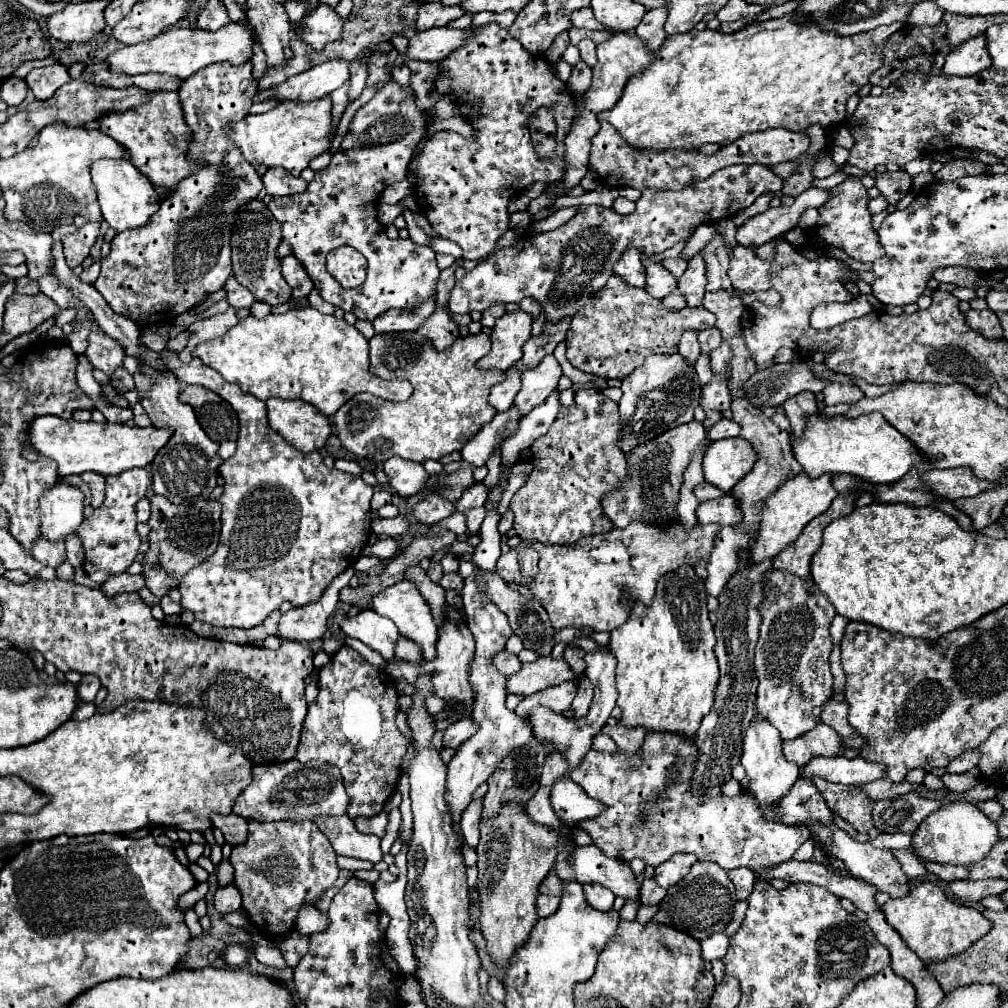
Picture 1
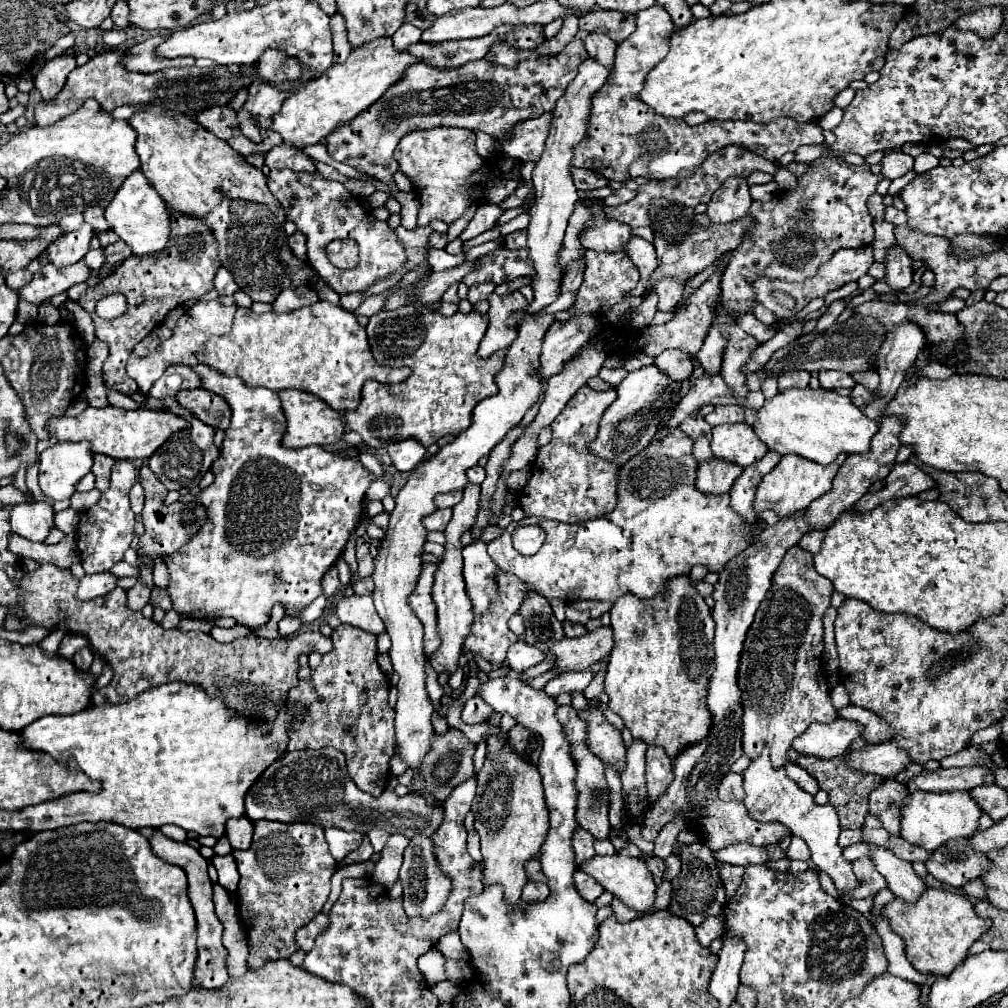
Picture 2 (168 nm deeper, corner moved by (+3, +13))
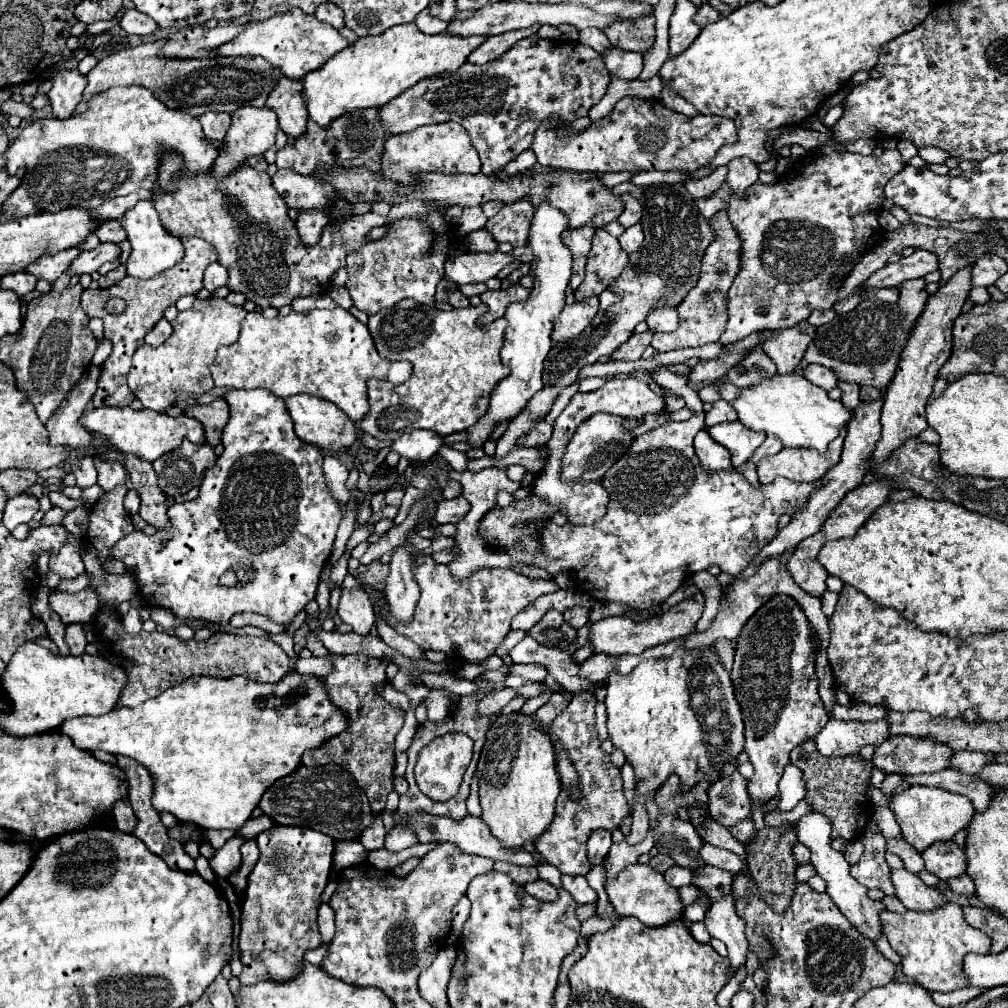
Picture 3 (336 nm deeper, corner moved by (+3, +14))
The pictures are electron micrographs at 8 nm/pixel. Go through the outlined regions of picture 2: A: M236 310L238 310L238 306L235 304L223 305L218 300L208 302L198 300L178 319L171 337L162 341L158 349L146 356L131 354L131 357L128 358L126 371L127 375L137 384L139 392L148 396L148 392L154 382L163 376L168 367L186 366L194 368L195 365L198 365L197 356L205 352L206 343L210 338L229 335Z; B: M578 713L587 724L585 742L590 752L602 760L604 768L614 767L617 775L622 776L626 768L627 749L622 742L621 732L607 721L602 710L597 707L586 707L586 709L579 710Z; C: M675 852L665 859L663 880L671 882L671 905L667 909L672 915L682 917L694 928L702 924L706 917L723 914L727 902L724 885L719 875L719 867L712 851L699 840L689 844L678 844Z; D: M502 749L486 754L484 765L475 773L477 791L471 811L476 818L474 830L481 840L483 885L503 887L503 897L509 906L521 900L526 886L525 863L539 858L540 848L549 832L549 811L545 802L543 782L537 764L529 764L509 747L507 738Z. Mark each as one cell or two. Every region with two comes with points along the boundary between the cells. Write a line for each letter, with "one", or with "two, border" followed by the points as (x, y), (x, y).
A: one
B: one
C: two, border (675, 852), (680, 862), (680, 870), (671, 882)
D: one

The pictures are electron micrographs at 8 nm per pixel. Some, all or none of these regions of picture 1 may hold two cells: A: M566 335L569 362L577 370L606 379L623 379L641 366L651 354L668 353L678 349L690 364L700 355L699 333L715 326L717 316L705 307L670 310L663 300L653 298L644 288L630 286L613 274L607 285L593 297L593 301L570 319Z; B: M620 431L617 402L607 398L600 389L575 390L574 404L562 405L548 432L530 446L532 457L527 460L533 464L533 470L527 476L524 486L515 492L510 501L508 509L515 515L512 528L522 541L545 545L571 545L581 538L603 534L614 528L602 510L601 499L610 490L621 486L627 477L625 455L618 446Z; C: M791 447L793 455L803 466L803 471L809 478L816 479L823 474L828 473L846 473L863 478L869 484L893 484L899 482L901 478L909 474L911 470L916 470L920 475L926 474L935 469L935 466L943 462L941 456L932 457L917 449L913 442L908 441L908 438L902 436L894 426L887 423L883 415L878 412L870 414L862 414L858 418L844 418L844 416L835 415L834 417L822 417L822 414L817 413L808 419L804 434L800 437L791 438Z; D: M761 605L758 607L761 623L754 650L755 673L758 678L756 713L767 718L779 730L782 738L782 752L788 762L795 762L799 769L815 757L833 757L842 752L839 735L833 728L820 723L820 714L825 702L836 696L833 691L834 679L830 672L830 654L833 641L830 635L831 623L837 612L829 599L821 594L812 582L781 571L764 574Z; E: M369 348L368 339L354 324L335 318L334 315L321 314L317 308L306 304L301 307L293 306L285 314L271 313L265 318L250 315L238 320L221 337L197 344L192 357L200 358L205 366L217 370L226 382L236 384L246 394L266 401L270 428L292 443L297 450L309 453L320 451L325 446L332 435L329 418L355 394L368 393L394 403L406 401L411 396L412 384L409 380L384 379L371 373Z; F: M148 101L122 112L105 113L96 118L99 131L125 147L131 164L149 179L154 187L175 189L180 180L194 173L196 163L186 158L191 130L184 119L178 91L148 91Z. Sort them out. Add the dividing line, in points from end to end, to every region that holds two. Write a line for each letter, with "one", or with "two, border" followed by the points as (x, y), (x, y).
A: two, border (699, 332), (691, 328), (686, 329), (680, 336), (677, 347)
B: one
C: one
D: two, border (820, 723), (808, 732), (782, 741)
E: two, border (266, 401), (273, 396), (302, 399), (314, 405), (328, 418)
F: one

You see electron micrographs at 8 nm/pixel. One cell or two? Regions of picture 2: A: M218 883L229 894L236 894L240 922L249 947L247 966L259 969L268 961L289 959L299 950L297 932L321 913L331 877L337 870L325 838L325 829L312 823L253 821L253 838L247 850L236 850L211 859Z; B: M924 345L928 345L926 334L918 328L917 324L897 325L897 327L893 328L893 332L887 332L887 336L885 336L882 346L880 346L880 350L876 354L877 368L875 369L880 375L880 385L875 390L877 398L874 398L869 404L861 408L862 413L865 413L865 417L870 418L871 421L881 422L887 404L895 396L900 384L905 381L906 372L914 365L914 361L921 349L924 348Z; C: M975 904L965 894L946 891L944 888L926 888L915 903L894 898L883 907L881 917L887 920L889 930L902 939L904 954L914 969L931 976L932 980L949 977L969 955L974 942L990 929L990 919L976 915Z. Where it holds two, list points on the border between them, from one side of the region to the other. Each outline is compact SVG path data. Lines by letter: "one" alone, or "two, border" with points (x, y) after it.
A: two, border (233, 853), (234, 863), (239, 874), (236, 893)
B: one
C: one

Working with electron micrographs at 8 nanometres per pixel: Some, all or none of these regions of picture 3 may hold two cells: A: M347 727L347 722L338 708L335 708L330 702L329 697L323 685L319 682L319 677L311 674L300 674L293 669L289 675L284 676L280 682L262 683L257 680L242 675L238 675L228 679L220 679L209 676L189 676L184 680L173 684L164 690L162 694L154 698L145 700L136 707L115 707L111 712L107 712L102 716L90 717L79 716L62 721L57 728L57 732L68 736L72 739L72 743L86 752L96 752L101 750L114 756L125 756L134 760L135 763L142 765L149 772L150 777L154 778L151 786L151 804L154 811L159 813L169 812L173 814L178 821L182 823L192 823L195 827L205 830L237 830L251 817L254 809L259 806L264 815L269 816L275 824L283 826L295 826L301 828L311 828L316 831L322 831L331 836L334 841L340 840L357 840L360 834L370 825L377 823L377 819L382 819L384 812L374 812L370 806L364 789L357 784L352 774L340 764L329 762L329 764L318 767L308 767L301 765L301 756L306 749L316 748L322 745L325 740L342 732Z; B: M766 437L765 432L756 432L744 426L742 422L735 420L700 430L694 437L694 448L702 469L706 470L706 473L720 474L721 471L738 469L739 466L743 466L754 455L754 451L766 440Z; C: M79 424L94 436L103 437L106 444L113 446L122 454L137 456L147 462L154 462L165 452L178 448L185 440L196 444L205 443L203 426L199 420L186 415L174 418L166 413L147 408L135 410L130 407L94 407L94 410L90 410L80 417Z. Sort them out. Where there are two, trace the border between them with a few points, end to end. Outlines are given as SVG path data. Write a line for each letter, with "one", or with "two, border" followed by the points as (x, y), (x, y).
A: two, border (300, 765), (289, 773), (279, 776), (269, 784), (261, 793), (258, 805)
B: two, border (707, 429), (707, 433), (729, 452), (733, 468)
C: one

